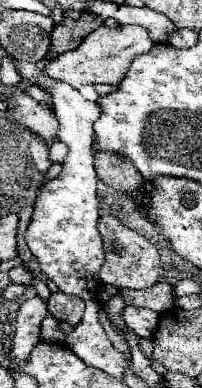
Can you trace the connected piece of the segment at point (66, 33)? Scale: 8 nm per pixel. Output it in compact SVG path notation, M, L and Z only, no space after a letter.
M64 16L64 22L58 24L52 32L48 58L54 58L68 50L76 50L80 46L80 42L102 24L104 24L104 20L96 18L96 16L82 16L82 20L66 20L66 16Z

